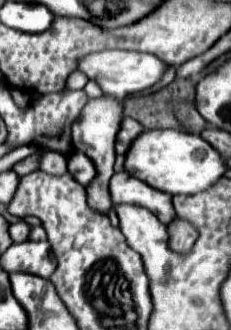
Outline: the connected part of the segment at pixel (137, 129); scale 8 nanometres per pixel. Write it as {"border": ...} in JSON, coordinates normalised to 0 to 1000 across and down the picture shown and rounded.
{"border":[[[532,358],[524,394],[515,394],[506,430],[498,430],[498,461],[506,461],[506,467],[550,467],[550,455],[558,455],[567,436],[576,436],[576,424],[584,424],[610,400],[628,400],[628,388],[619,388],[602,370],[584,370],[576,358]]]}

